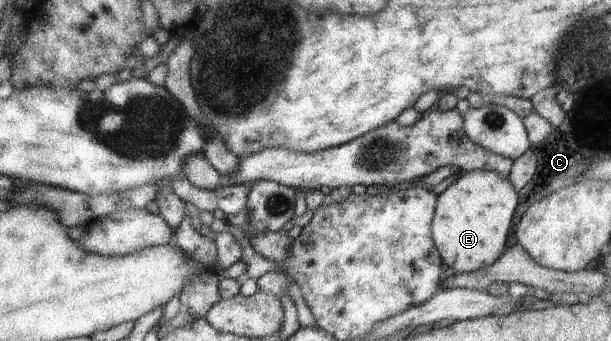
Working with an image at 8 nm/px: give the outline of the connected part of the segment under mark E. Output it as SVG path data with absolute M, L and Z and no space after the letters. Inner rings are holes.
M476 170L462 173L436 202L432 238L442 262L453 272L470 273L488 267L504 252L512 216L518 208L518 194L508 178L498 172Z

